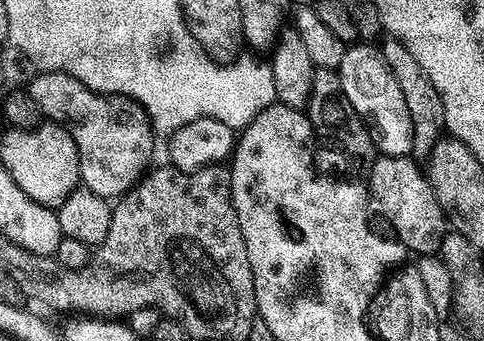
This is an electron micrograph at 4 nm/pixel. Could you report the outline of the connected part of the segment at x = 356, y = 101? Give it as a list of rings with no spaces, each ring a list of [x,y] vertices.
[[[357,42],[345,50],[338,74],[343,102],[364,122],[377,152],[411,156],[414,125],[410,121],[410,109],[406,109],[406,97],[398,81],[394,81],[394,73],[390,73],[383,54],[367,42]]]

